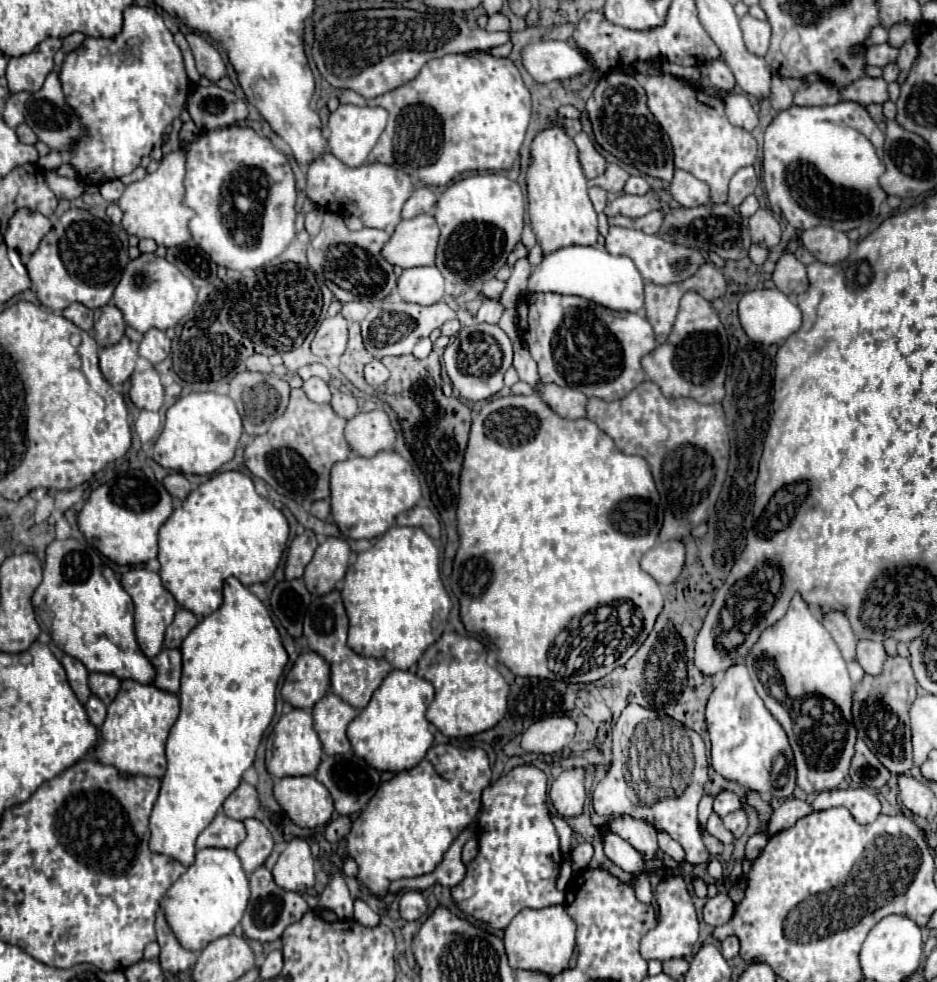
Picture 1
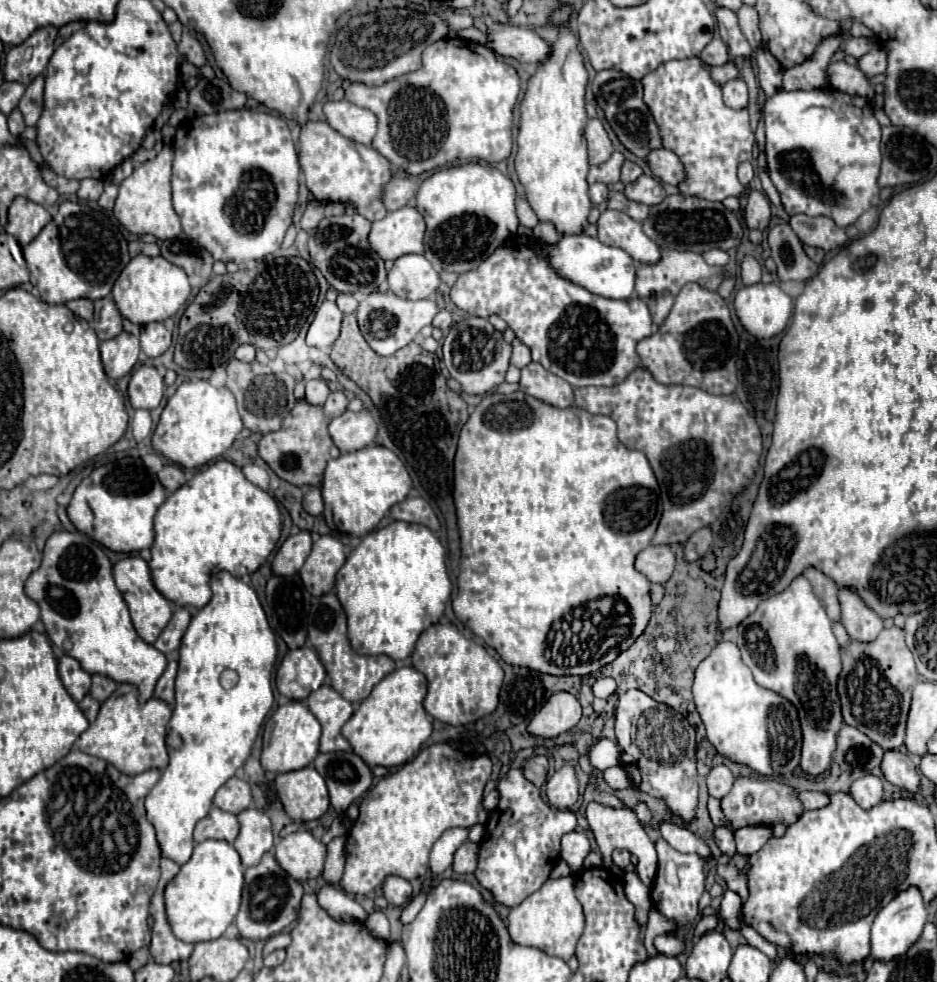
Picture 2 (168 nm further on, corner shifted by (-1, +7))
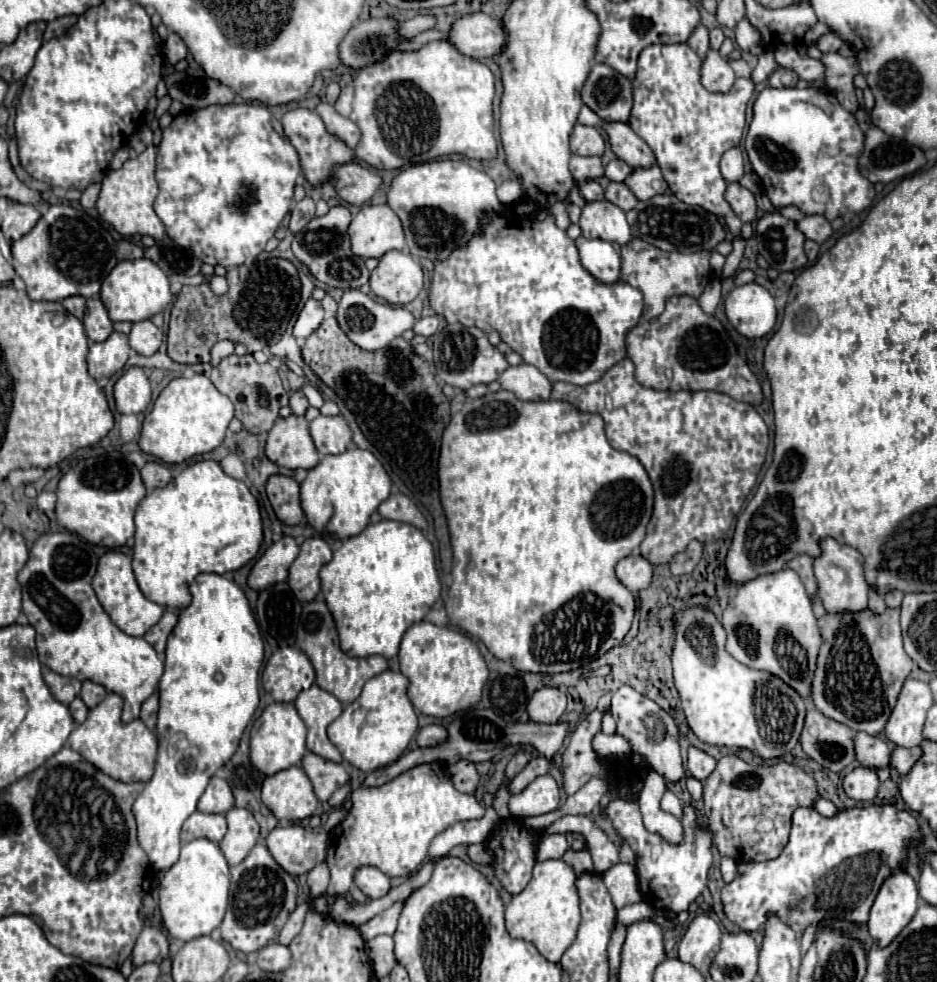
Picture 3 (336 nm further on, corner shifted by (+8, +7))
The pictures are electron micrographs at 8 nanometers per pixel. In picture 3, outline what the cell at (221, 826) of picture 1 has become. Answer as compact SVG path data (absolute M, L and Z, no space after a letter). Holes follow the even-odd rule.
M195 811L185 823L181 831L181 841L193 841L199 837L205 837L213 843L219 843L227 833L227 821L225 815L213 815L213 813L201 813Z

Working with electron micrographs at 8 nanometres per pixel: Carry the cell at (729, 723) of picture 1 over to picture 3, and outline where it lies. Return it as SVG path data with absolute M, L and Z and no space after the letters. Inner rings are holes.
M691 607L675 619L677 641L673 649L673 675L683 713L693 733L703 743L749 749L761 759L789 755L803 729L805 701L771 673L751 671L735 661L725 651L725 629L711 611Z

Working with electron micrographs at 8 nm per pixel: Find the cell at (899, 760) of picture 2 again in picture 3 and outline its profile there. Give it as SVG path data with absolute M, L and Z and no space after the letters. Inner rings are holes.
M857 733L857 759L863 767L887 769L891 765L891 749L883 737Z

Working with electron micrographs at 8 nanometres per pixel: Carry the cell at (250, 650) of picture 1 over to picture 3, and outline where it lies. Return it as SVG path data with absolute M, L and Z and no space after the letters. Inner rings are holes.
M217 573L197 575L189 589L193 601L179 613L179 623L173 629L175 641L171 641L169 635L165 673L159 681L161 705L155 727L155 733L159 737L159 753L155 773L133 803L139 843L149 855L153 869L157 871L167 871L173 863L177 863L183 821L197 811L199 797L203 795L217 769L221 769L233 757L247 723L253 719L259 707L259 671L263 665L263 641L243 589L235 581L229 581ZM173 735L185 737L185 741L171 741Z

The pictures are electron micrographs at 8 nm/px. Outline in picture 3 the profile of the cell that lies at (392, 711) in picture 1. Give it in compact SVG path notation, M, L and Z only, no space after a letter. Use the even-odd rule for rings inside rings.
M387 669L385 673L371 677L365 683L359 699L347 705L341 717L329 725L327 735L347 763L361 771L375 771L391 765L405 753L409 741L417 733L417 715L407 697L407 689L409 679L403 673Z

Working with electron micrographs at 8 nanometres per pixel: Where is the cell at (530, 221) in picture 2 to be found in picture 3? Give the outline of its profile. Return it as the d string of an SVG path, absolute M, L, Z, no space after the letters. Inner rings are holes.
M513 179L513 181L501 183L501 185L497 187L497 197L499 197L499 201L501 201L503 205L513 205L513 203L517 203L517 201L521 199L521 185L519 185L519 181Z

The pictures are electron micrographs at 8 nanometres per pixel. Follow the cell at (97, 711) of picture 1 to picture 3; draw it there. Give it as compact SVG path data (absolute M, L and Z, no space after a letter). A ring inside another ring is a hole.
M75 697L75 699L69 703L69 709L71 709L73 721L75 721L77 725L81 725L81 723L85 721L87 713L89 713L89 709L87 709L87 705L83 703L83 699L81 699L81 697Z

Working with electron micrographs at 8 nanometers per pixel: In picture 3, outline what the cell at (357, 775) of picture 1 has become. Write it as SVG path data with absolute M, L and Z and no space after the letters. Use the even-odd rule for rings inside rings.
M305 753L305 757L301 759L301 767L311 779L319 801L327 801L339 787L351 781L351 773L345 763L335 763L315 753Z

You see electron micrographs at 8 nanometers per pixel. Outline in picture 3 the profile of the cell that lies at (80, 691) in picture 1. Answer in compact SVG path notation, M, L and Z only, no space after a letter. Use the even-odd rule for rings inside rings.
M49 671L43 677L45 677L45 683L49 685L49 689L53 691L53 695L61 703L69 705L81 691L81 681L75 679L75 677L65 677L65 675L59 675L55 671Z

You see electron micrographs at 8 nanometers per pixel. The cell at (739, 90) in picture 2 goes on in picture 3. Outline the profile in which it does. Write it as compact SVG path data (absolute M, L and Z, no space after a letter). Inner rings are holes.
M709 51L703 67L701 67L701 79L703 79L703 87L711 93L729 93L733 83L735 83L735 73L729 67L729 63L717 53L717 51Z

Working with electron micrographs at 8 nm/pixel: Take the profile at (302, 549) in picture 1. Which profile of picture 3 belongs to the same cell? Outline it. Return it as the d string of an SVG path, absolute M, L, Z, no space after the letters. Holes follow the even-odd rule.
M283 537L273 543L253 565L249 573L249 587L251 589L265 589L277 581L285 581L291 563L299 553L299 545L293 537Z

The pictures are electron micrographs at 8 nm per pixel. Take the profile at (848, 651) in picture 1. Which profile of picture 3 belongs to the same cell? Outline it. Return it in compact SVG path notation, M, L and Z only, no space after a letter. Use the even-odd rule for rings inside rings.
M797 555L793 561L789 561L787 567L793 569L801 577L809 597L815 597L817 595L817 579L815 579L815 573L813 573L813 559L807 557L807 555Z

